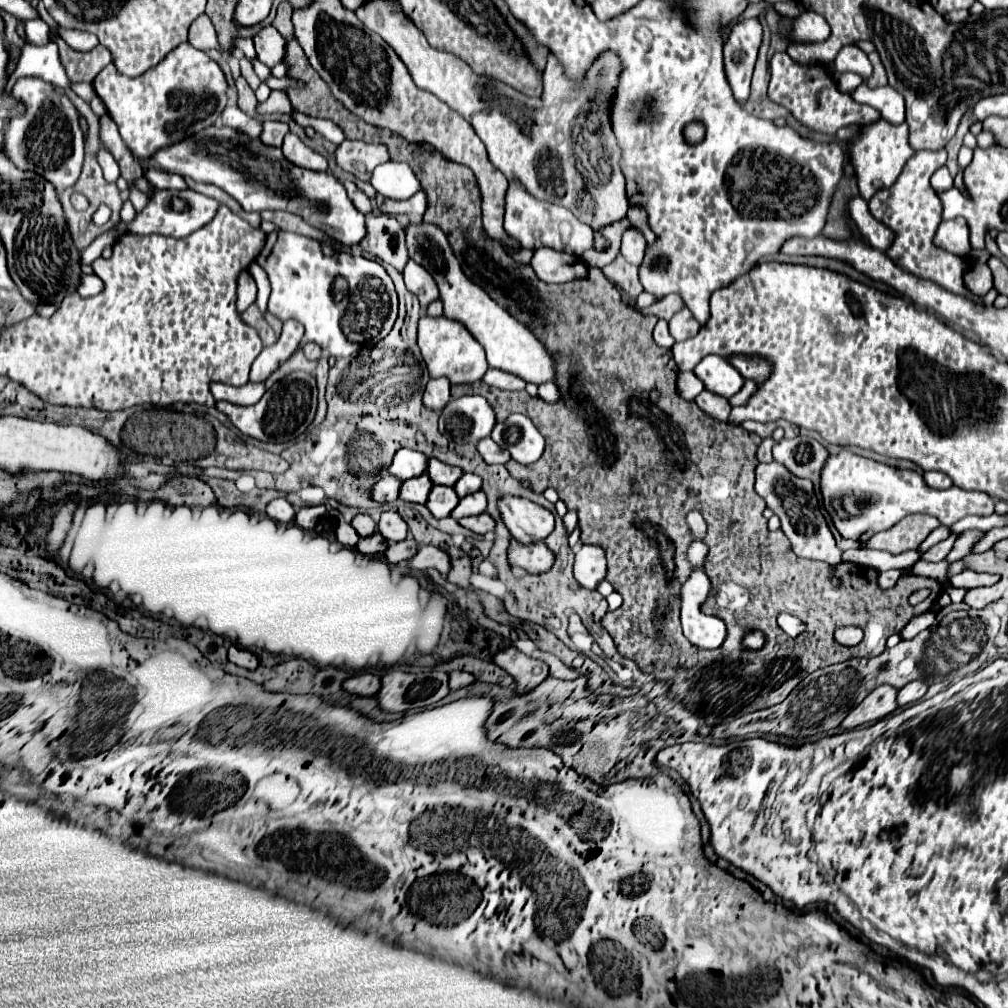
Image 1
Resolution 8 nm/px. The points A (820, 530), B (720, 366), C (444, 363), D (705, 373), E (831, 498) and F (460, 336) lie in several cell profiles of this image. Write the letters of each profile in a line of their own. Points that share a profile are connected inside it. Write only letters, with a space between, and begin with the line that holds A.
A
B D
C F
E

